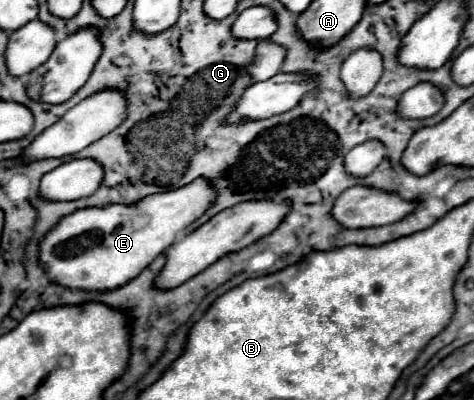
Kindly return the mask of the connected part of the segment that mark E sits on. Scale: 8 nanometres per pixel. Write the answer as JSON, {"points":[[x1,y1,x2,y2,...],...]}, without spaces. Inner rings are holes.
{"points":[[193,181,181,189,147,195,133,205,83,207,59,219,45,233,39,243,39,261,55,285,101,293,111,291,135,279,157,255,171,247,195,217,207,211,207,205,211,205,211,189,203,181]]}

